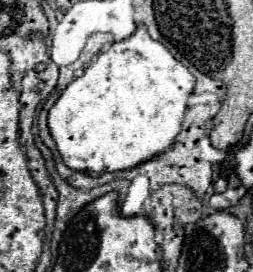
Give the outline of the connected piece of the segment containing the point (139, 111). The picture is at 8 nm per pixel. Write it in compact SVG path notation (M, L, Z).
M138 26L130 38L120 40L106 52L98 54L96 62L92 62L80 78L66 86L48 112L48 128L52 130L50 134L56 140L58 152L68 168L82 170L92 176L106 170L130 170L132 166L150 160L152 154L166 150L174 142L194 84L196 78L188 72L188 68L178 62L164 44L152 40L146 26Z

